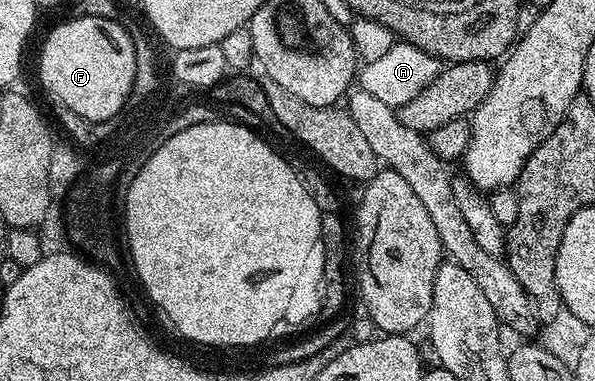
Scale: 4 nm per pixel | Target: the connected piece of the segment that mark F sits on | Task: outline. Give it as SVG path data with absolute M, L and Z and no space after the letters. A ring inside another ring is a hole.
M78 17L78 18L68 18L65 24L60 24L48 37L44 40L44 49L40 52L40 80L42 83L48 87L48 92L54 97L59 103L66 105L74 114L78 114L82 119L90 121L106 121L115 116L121 115L123 110L123 104L126 102L128 96L132 90L132 83L135 80L135 50L134 42L131 41L130 34L124 29L123 25L120 24L119 19L117 20L107 20L106 18L96 18L96 17Z

